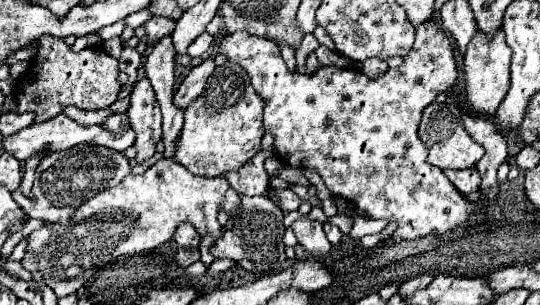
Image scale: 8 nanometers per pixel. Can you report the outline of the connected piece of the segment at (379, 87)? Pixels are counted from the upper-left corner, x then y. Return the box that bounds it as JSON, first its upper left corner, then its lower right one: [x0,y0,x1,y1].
[219,21,475,241]

